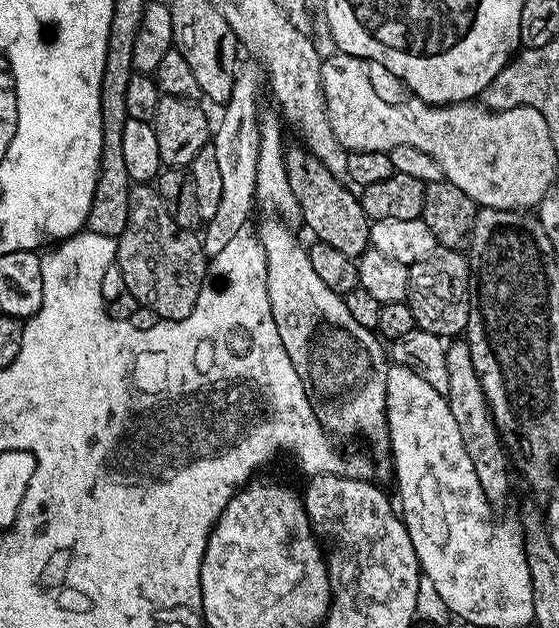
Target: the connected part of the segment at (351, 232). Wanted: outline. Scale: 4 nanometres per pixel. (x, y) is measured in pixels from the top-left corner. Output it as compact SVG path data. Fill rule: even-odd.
M303 148L295 149L289 149L285 153L284 163L290 188L294 192L294 200L298 200L303 225L306 224L312 229L311 237L315 241L331 244L338 248L338 252L346 252L346 256L354 260L359 259L370 246L368 241L370 223L359 197L341 179L335 178L314 155Z

